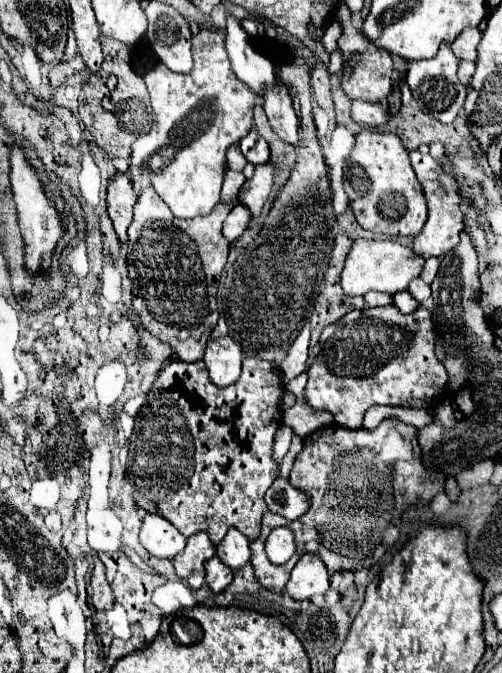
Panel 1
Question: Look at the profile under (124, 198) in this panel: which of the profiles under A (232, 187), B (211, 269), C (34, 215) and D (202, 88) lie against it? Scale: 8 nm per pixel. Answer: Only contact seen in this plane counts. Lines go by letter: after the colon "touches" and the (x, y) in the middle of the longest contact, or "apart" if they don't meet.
A: apart
B: touches (131, 221)
C: apart
D: touches (132, 184)

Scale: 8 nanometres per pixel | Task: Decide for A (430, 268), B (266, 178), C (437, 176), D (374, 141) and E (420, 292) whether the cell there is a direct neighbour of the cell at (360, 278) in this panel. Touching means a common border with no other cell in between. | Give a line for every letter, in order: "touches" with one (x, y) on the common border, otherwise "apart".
A: touches (422, 268)
B: apart
C: touches (417, 255)
D: touches (386, 236)
E: touches (411, 281)

